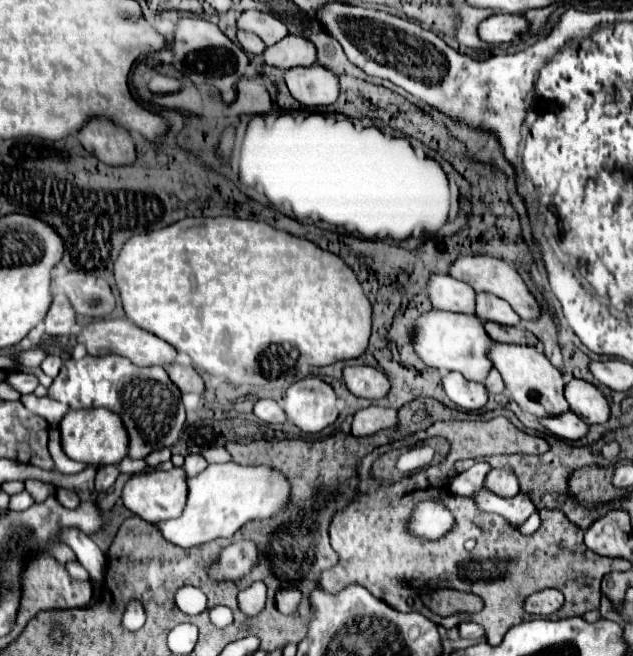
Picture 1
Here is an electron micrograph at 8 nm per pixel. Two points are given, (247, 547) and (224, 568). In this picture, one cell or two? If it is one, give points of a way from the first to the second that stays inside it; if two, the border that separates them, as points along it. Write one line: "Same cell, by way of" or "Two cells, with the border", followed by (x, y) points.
Same cell, by way of (238, 545)

